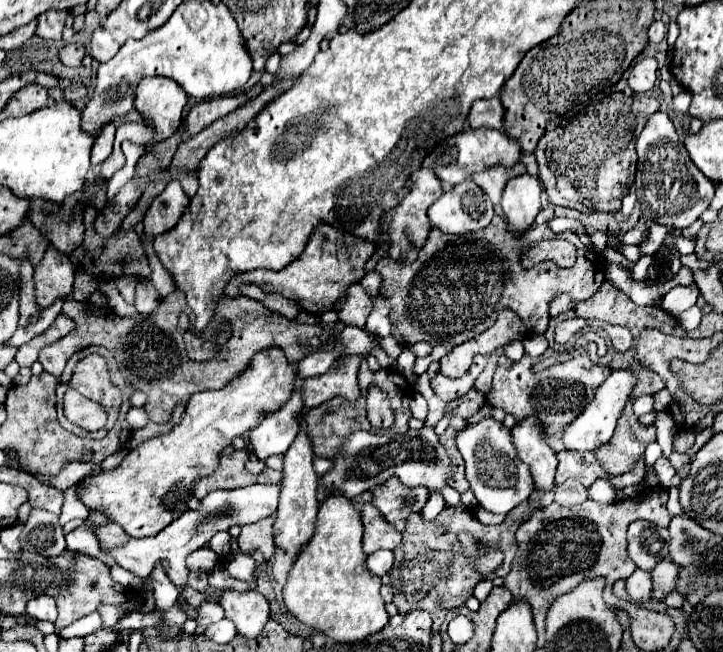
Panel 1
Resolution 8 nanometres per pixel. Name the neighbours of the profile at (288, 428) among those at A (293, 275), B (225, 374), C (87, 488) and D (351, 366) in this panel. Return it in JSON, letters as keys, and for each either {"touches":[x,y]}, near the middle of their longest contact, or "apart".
{"A":"apart","B":"apart","C":{"touches":[272,410]},"D":{"touches":[301,398]}}

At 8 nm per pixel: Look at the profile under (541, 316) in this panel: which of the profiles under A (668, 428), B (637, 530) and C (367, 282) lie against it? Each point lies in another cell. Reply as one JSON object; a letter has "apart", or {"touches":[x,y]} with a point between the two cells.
{"A":"apart","B":"apart","C":{"touches":[378,275]}}

